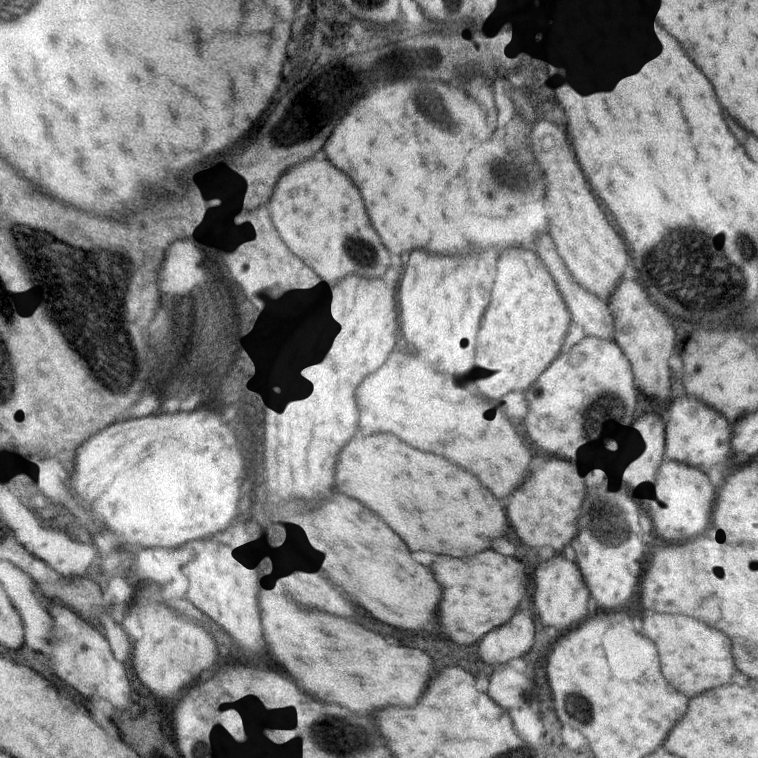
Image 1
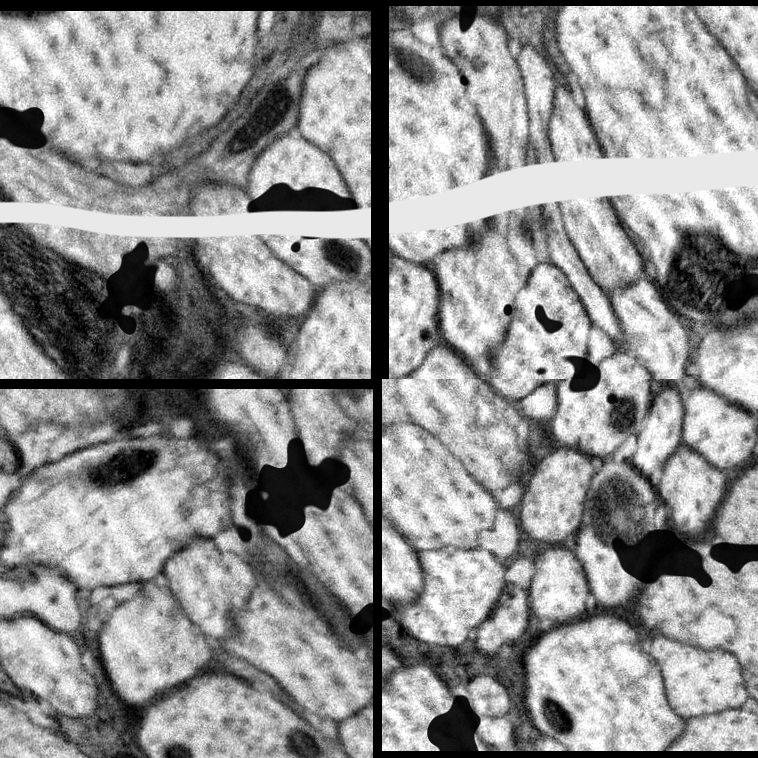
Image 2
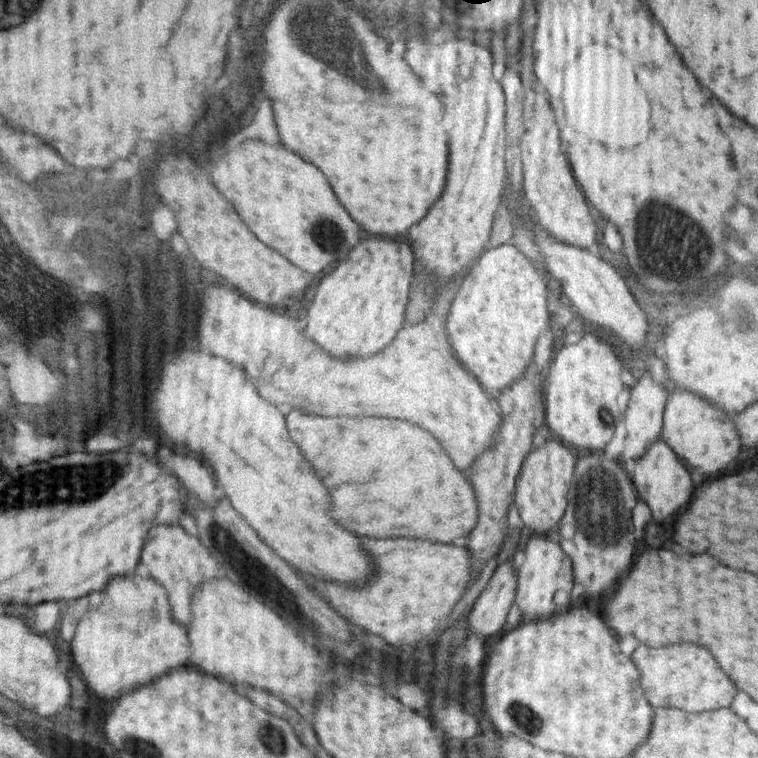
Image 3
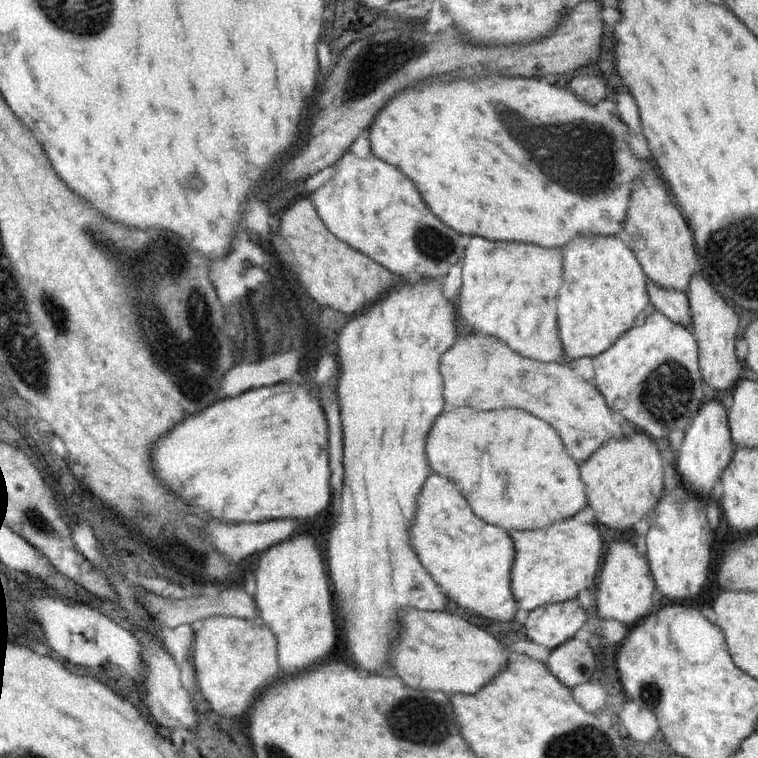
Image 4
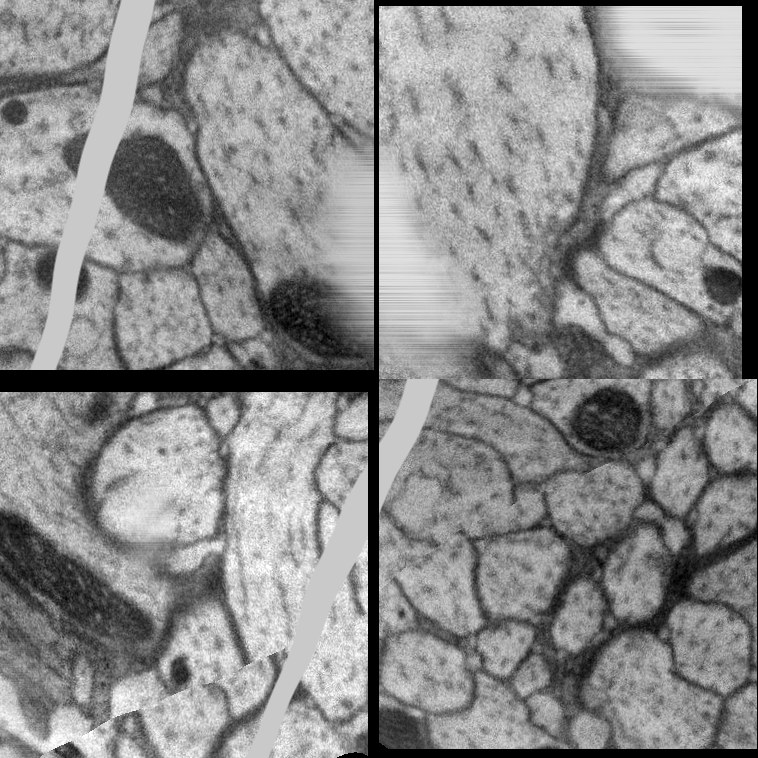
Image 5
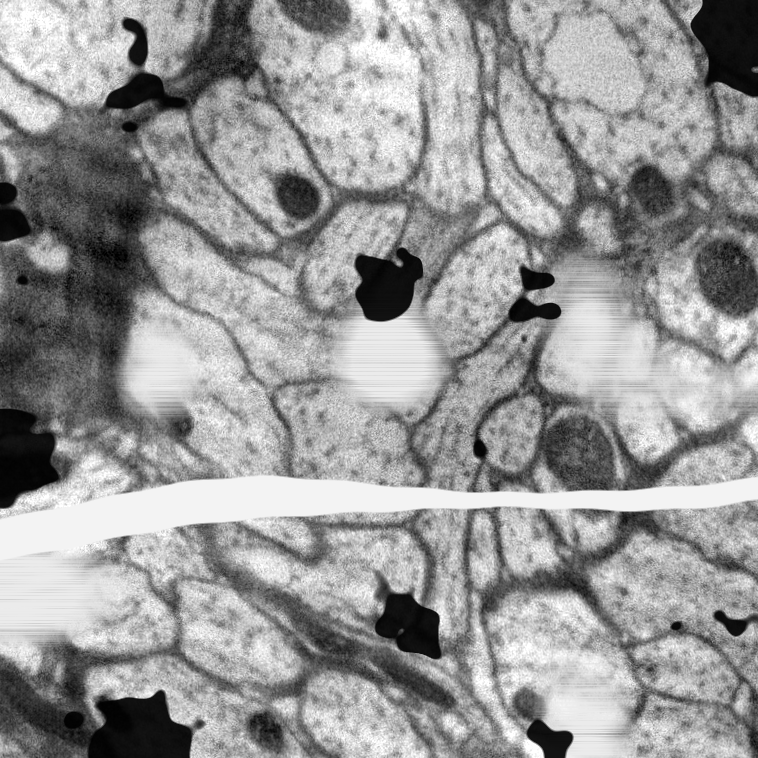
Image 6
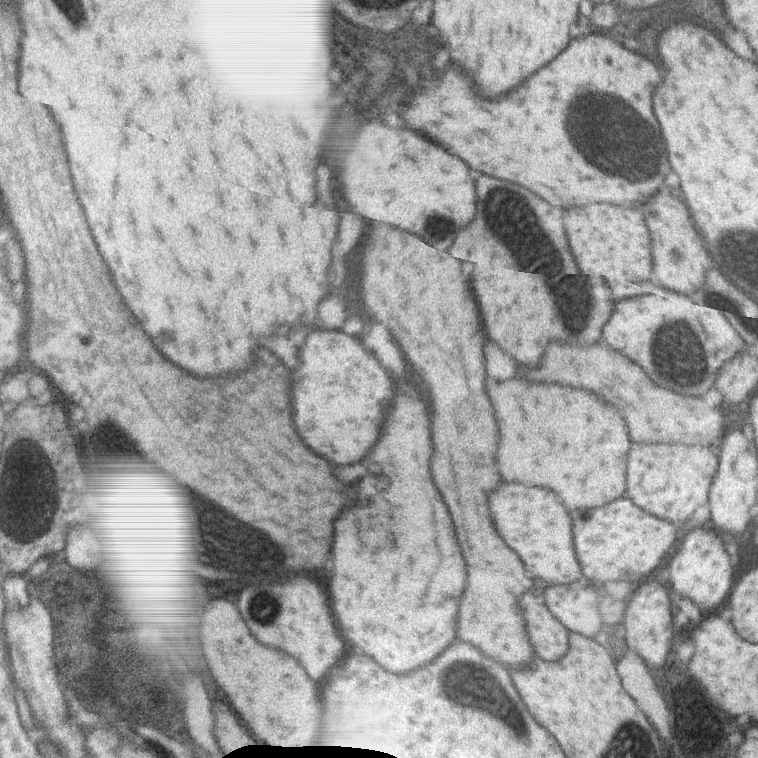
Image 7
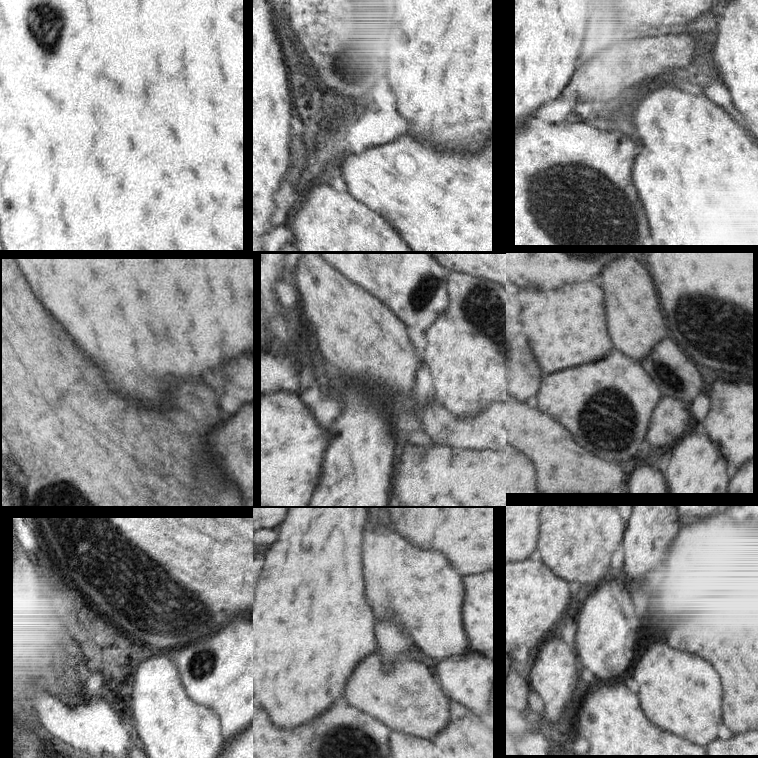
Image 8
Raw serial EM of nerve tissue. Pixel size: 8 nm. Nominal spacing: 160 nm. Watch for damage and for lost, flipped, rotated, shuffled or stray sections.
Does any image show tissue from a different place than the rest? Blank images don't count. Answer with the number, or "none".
none

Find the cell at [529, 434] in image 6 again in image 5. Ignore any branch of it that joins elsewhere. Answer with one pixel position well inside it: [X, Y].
[593, 504]

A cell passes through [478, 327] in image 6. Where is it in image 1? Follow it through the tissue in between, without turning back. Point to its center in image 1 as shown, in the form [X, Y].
[524, 330]

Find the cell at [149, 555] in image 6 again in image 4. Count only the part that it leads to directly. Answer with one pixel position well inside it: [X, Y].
[295, 601]

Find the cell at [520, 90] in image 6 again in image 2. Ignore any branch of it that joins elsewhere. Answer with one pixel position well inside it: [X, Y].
[613, 262]

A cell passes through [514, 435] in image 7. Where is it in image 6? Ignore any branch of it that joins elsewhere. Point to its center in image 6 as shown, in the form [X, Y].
[341, 441]

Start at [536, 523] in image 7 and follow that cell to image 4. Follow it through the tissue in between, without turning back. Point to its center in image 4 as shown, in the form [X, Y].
[473, 562]

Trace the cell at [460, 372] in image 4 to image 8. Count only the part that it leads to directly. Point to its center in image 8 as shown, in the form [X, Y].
[565, 469]

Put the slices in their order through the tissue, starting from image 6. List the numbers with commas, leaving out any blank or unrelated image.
6, 3, 2, 1, 4, 5, 8, 7

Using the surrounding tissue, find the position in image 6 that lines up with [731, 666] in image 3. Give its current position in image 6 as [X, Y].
[735, 660]

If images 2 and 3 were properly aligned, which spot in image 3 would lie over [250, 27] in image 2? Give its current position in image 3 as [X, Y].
[237, 51]

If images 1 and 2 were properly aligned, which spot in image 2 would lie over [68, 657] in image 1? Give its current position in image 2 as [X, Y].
[49, 680]

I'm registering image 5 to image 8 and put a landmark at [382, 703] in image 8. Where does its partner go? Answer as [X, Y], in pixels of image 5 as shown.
[431, 690]

